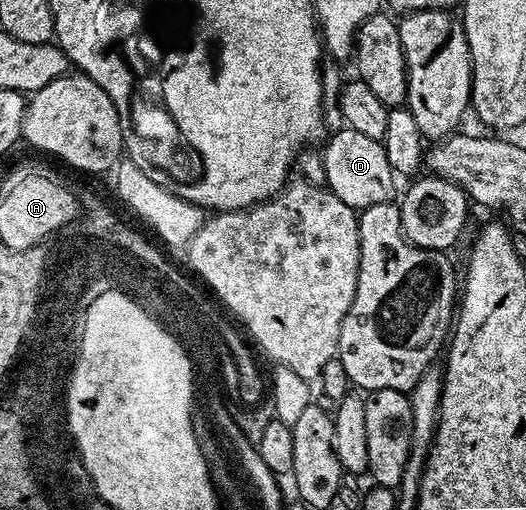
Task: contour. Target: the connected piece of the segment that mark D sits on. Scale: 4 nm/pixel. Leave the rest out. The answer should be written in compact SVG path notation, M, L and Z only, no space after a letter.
M347 127L337 128L333 133L336 134L327 138L328 146L324 149L327 188L338 195L342 203L357 211L393 200L397 196L398 175L390 167L390 159L386 159L383 144Z

